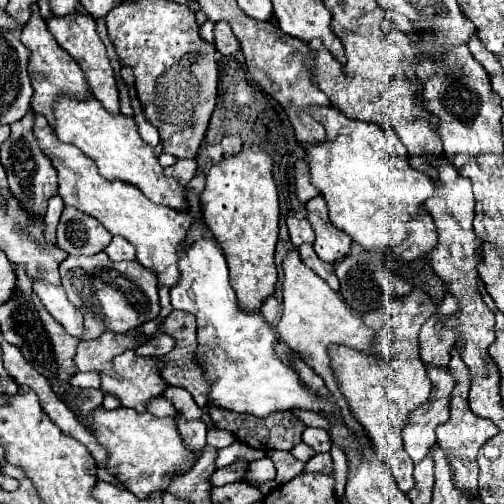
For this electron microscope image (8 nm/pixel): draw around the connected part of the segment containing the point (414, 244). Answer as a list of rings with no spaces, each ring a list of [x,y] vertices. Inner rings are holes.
[[[333,106],[311,110],[311,114],[325,126],[327,138],[325,142],[307,148],[305,160],[309,164],[313,186],[319,188],[321,196],[329,206],[329,220],[333,222],[333,226],[349,234],[351,240],[361,244],[365,250],[381,250],[393,256],[399,264],[427,258],[429,252],[437,246],[437,228],[429,212],[423,210],[423,202],[433,194],[435,186],[425,172],[415,170],[407,162],[407,148],[403,146],[399,136],[393,130],[385,130],[377,124],[345,118],[341,112],[333,110]]]

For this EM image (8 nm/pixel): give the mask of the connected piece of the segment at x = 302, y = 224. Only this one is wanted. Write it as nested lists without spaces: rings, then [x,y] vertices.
[[[295,216],[287,218],[287,228],[289,228],[289,236],[291,236],[291,244],[297,248],[303,242],[313,244],[315,242],[315,232],[309,224],[309,220],[297,220]]]

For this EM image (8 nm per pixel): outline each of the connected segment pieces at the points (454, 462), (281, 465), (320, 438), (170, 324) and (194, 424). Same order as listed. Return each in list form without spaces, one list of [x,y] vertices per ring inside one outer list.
[[[451,348],[449,370],[457,378],[457,386],[455,386],[453,396],[451,396],[451,416],[445,424],[441,424],[437,428],[437,444],[447,454],[447,462],[449,462],[451,472],[453,472],[453,484],[457,486],[457,490],[461,490],[467,498],[477,498],[477,470],[479,470],[477,468],[477,452],[489,438],[493,438],[499,432],[499,428],[491,420],[477,418],[469,410],[469,402],[467,402],[469,386],[471,386],[469,384],[469,370],[467,370],[465,362],[461,362],[459,352],[455,352],[453,348]]]
[[[271,450],[271,452],[267,452],[267,456],[269,456],[269,458],[275,462],[275,466],[277,466],[277,478],[275,478],[277,484],[289,482],[291,478],[299,476],[299,474],[303,472],[303,468],[305,468],[305,462],[293,458],[291,452]]]
[[[307,428],[303,432],[303,442],[309,444],[315,452],[329,452],[331,448],[331,438],[327,430],[321,430],[321,428]]]
[[[171,310],[171,314],[167,318],[161,320],[159,324],[159,330],[173,336],[175,338],[175,348],[165,354],[165,356],[159,356],[159,360],[163,362],[163,368],[161,368],[161,378],[169,384],[169,386],[185,388],[193,400],[197,402],[200,408],[204,408],[208,402],[207,394],[209,394],[209,382],[203,374],[203,366],[195,360],[195,350],[197,350],[197,326],[195,326],[195,316],[189,314],[189,312],[183,312],[183,310]]]
[[[177,416],[177,428],[181,430],[181,436],[189,442],[189,446],[197,446],[197,450],[203,450],[207,434],[207,426],[203,420],[185,420],[183,416]]]

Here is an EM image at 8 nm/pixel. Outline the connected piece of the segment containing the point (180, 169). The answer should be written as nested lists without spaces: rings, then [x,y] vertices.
[[[177,160],[169,170],[165,170],[165,174],[175,176],[181,184],[187,184],[193,178],[195,168],[197,168],[195,160]]]

